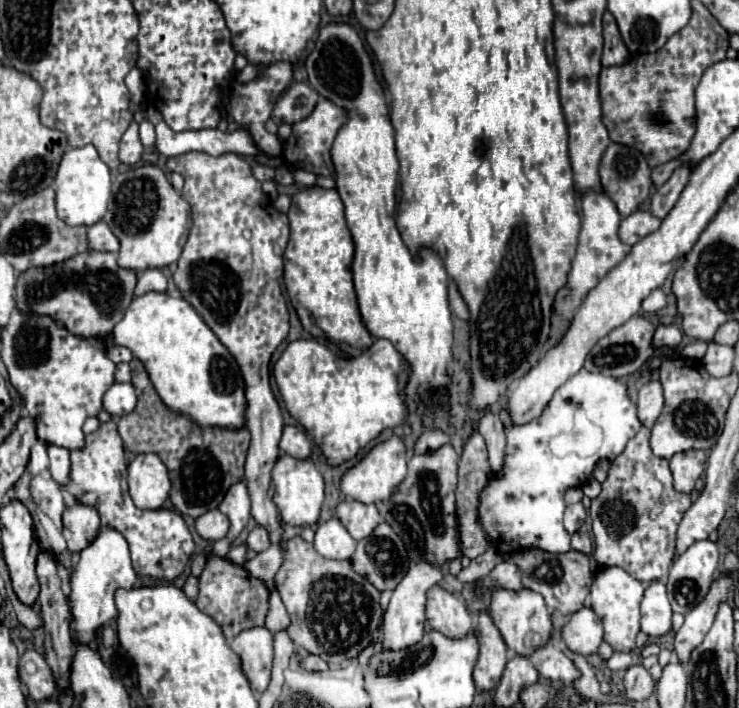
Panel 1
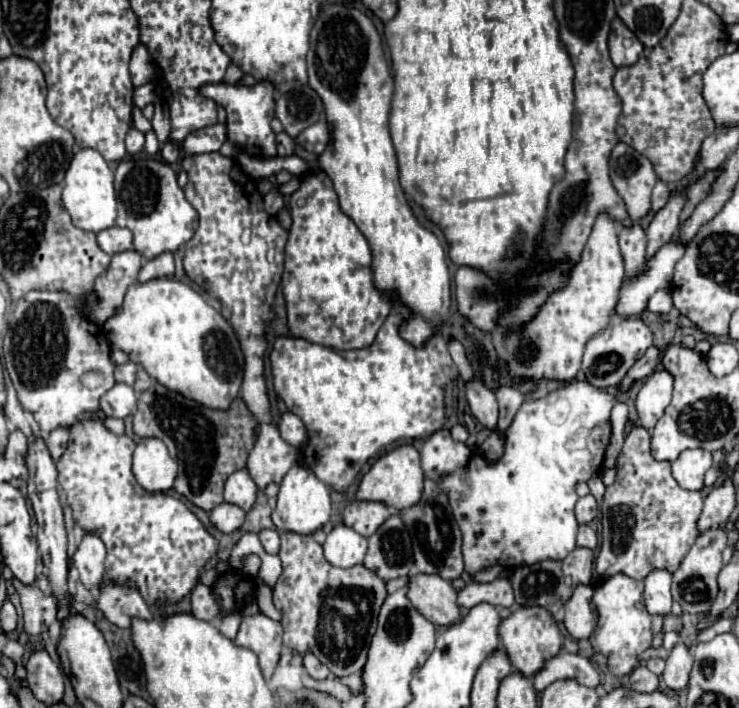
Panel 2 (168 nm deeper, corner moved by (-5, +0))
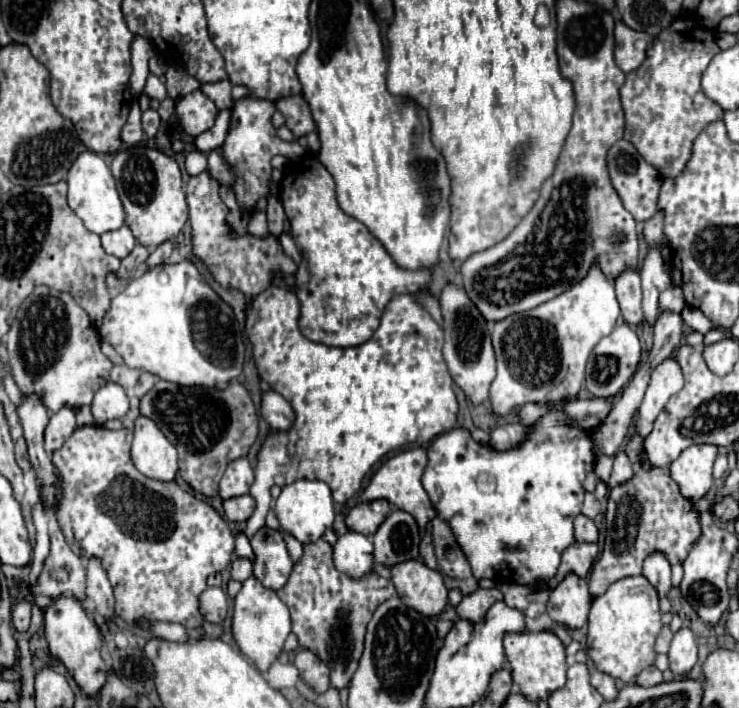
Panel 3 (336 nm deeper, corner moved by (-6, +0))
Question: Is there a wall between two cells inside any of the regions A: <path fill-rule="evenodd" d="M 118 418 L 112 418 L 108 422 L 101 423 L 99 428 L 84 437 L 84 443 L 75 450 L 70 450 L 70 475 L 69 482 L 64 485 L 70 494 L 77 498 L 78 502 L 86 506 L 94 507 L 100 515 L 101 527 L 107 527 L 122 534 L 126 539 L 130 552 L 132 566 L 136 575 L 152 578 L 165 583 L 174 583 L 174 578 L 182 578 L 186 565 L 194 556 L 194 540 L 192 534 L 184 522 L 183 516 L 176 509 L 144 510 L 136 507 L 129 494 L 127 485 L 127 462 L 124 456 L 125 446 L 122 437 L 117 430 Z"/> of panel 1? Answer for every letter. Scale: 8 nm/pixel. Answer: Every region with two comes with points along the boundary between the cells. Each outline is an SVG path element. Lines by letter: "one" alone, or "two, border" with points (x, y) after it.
A: one

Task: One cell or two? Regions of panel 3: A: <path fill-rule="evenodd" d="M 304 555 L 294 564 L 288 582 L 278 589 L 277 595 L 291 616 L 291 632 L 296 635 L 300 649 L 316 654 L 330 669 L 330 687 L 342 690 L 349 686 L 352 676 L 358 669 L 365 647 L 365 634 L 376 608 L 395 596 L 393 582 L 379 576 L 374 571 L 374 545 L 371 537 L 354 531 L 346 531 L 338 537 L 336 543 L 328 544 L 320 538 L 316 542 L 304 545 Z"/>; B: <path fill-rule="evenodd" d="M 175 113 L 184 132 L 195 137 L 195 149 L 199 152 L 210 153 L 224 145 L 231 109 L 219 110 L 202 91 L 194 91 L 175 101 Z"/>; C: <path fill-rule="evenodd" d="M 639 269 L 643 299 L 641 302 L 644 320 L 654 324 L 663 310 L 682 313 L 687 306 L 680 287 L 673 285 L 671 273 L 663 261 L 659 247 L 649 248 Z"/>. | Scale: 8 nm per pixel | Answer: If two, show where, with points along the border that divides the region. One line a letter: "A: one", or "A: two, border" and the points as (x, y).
A: two, border (333, 545), (332, 561), (339, 571), (355, 578), (373, 571)
B: two, border (219, 110), (211, 126), (195, 137)
C: two, border (673, 285), (667, 287), (658, 297), (658, 308), (661, 311)

